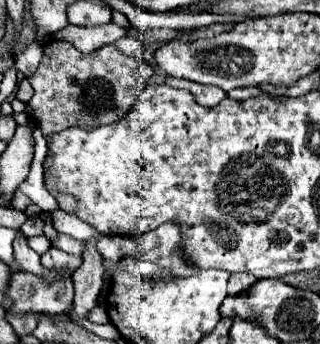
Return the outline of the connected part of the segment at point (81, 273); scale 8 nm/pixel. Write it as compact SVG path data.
M101 236L87 240L87 252L83 254L83 264L73 272L75 284L75 302L73 302L73 316L71 320L77 322L79 318L87 318L89 312L97 306L99 294L103 288L103 256L97 252L95 244Z

